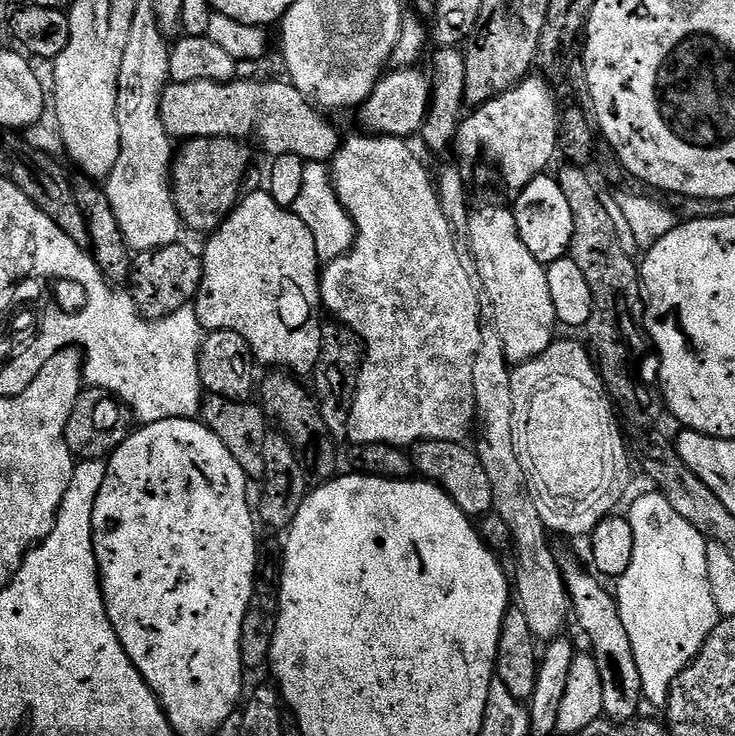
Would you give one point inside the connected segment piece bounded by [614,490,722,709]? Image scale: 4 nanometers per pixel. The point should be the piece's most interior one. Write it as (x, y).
(664, 597)

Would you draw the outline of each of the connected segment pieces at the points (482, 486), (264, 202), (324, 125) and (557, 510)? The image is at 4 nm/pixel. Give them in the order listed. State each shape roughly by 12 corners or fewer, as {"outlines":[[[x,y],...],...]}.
{"outlines":[[[421,440],[412,466],[469,518],[493,511],[479,456],[455,440]],[[266,190],[207,237],[201,329],[311,373],[314,237]],[[290,82],[169,83],[176,142],[331,161],[329,117]],[[547,359],[512,416],[538,514],[587,537],[632,468],[609,397]]]}

